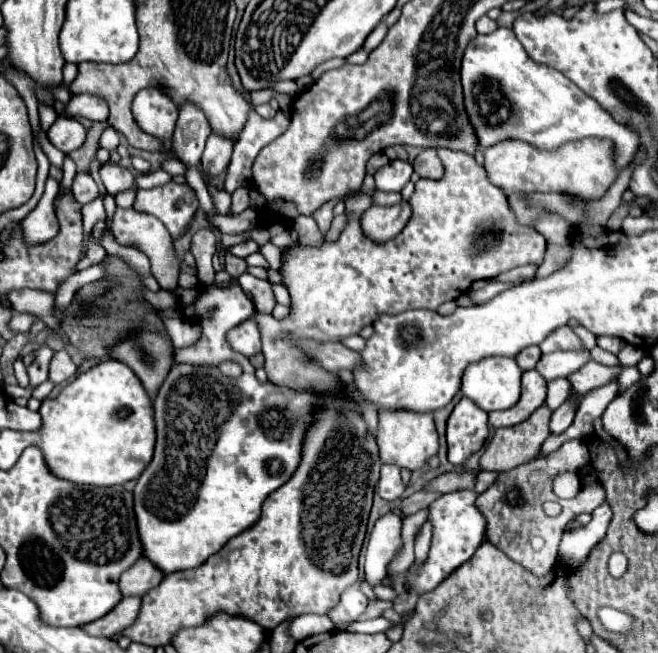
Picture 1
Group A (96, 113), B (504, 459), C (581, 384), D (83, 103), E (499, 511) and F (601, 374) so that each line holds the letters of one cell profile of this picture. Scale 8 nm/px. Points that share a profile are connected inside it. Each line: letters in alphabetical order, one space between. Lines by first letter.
A D
B
C F
E

